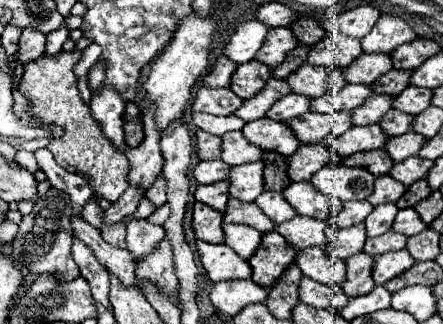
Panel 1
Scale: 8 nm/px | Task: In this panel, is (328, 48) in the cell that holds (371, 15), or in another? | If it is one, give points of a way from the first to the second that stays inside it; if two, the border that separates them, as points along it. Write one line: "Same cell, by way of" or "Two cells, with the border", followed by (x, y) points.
Two cells, with the border (327, 36), (332, 36), (332, 34), (345, 34), (346, 36), (357, 38), (361, 41)

